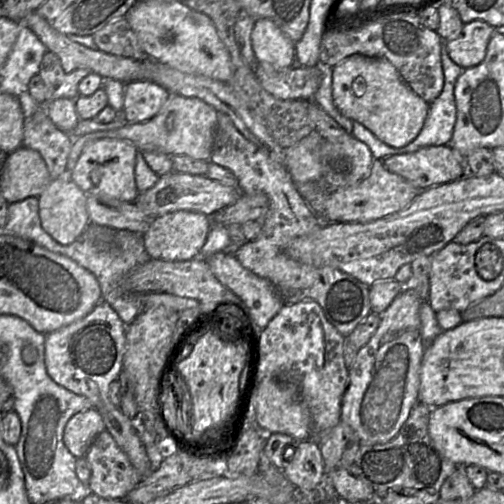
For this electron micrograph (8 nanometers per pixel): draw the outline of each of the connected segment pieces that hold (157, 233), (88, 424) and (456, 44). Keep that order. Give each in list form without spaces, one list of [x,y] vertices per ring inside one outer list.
[[[180,210],[151,219],[142,239],[149,258],[163,261],[189,260],[199,256],[210,229],[210,217],[199,212]]]
[[[95,409],[78,412],[65,425],[63,443],[74,457],[82,458],[104,429],[103,419]]]
[[[483,20],[464,23],[458,36],[447,41],[450,58],[463,70],[478,65],[485,58],[493,33],[494,27]]]

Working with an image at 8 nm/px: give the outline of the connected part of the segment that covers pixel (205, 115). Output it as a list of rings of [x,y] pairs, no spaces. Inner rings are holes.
[[[171,95],[163,104],[159,112],[150,120],[140,123],[125,123],[110,130],[86,133],[74,137],[67,159],[67,176],[74,168],[84,147],[90,142],[113,138],[122,139],[134,144],[139,151],[158,151],[170,156],[189,156],[197,160],[209,160],[212,152],[213,140],[217,128],[217,111],[197,98]]]

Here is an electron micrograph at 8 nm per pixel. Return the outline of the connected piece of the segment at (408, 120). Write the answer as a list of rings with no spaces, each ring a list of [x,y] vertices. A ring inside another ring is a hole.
[[[354,54],[333,67],[333,103],[339,112],[369,129],[392,147],[403,147],[420,133],[429,111],[429,103],[403,81],[396,67],[387,59]]]

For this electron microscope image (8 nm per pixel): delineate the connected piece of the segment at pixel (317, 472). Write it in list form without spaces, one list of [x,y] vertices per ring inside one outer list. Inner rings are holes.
[[[314,439],[299,441],[293,457],[285,461],[283,473],[301,489],[311,490],[318,487],[326,477],[318,442]]]

